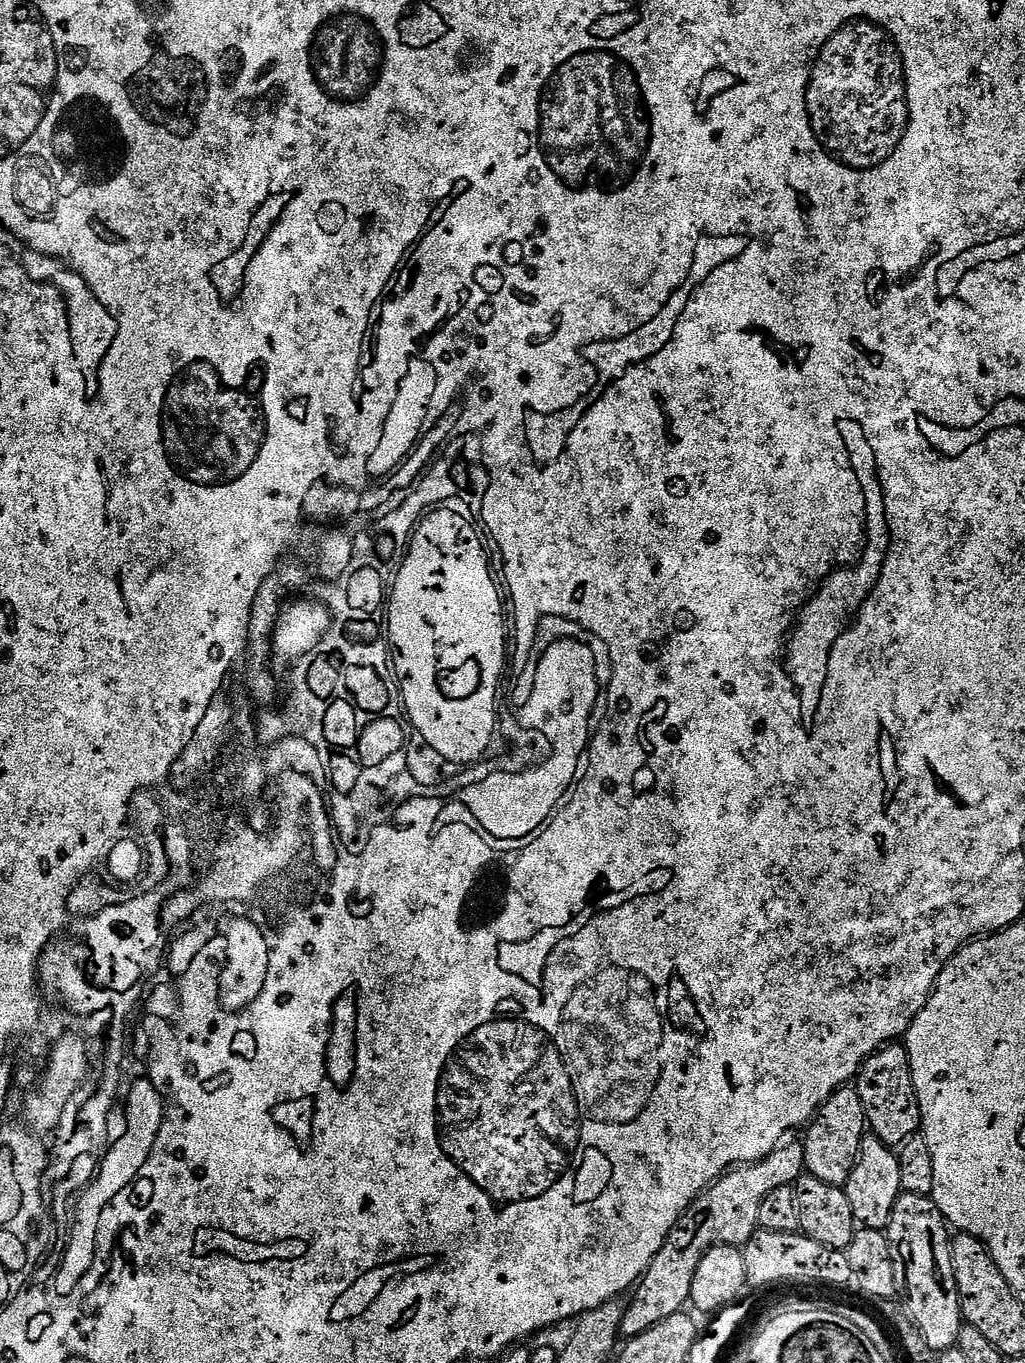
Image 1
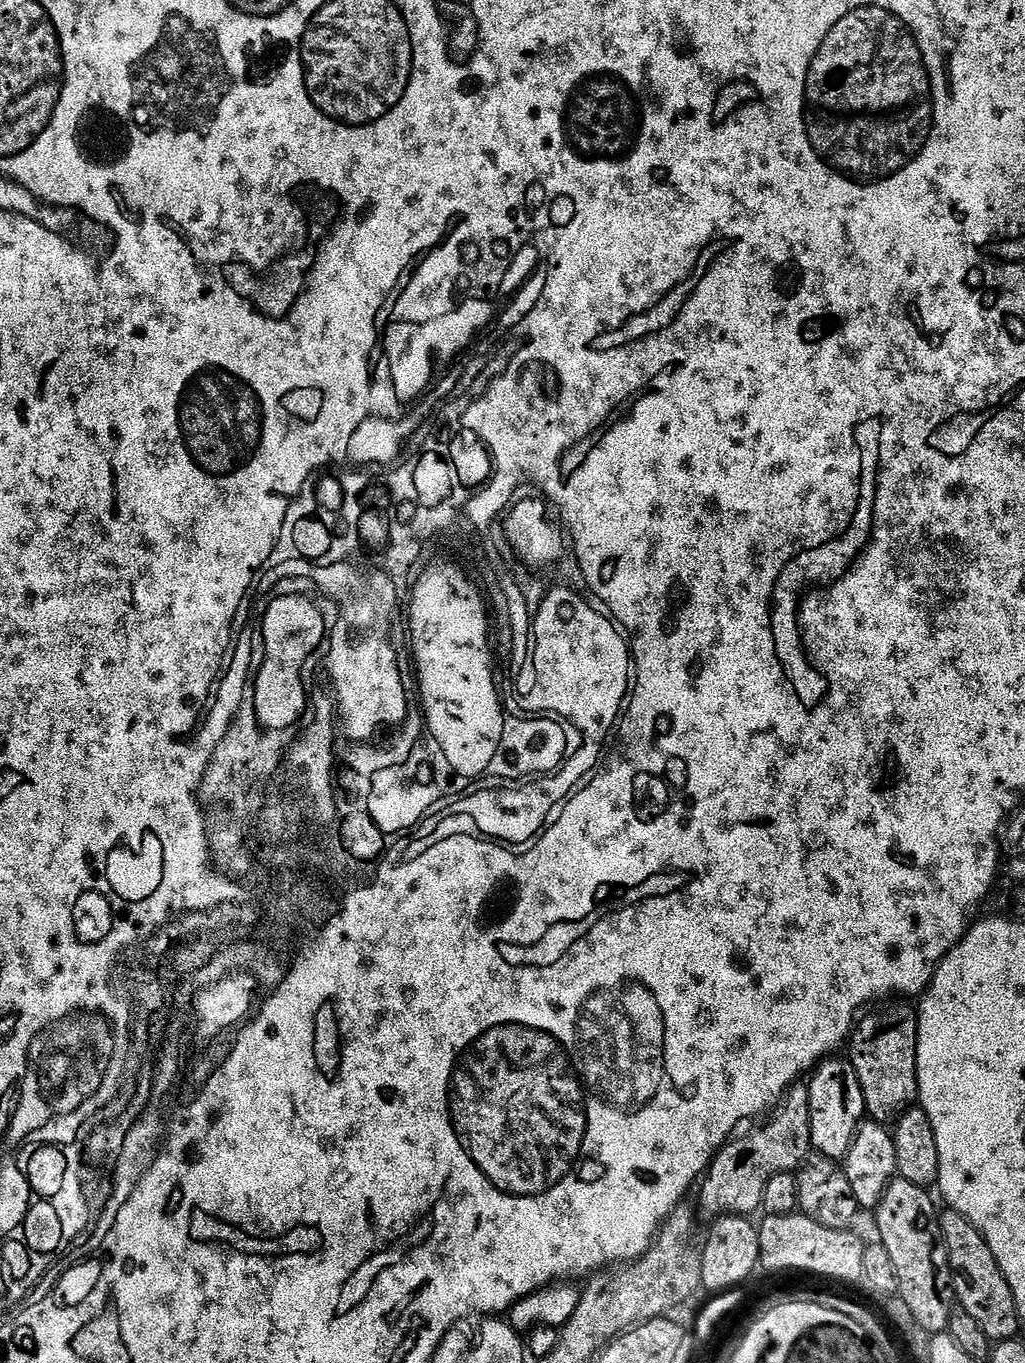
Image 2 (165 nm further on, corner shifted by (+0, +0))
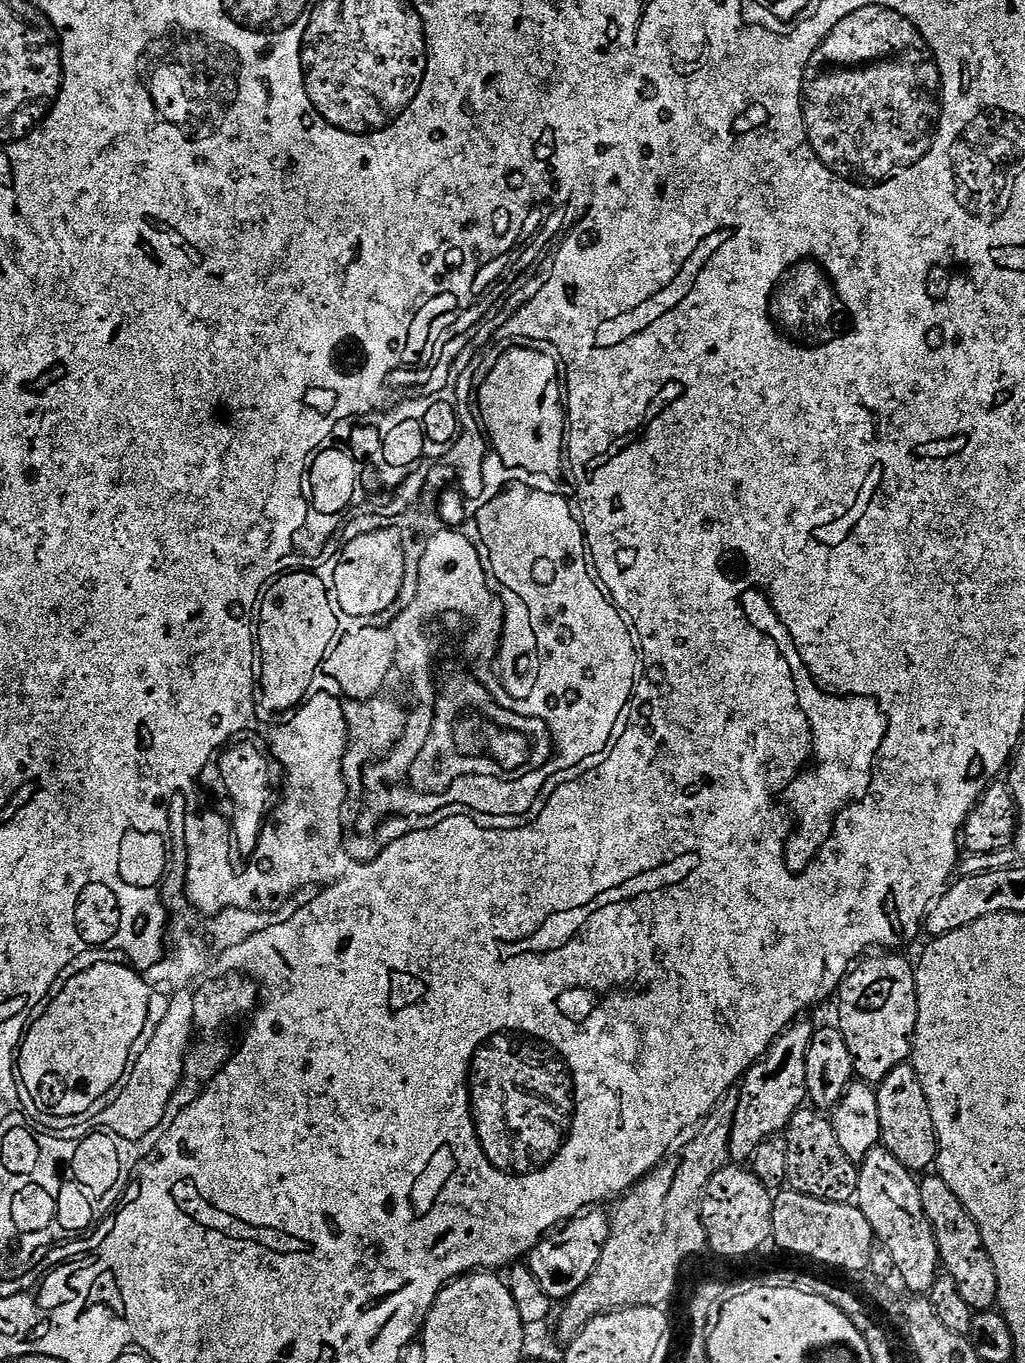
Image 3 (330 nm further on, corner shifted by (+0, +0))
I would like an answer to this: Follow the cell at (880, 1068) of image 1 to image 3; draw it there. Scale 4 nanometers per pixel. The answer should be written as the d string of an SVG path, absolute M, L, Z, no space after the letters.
M876 954L868 959L859 965L860 969L857 967L849 971L838 989L838 1027L852 1055L853 1073L863 1083L878 1086L886 1078L886 1074L890 1074L890 1070L905 1063L912 1055L918 998L913 965L908 965L900 954Z

